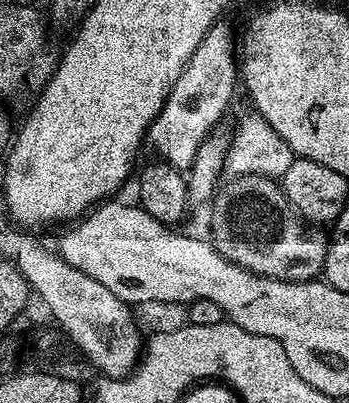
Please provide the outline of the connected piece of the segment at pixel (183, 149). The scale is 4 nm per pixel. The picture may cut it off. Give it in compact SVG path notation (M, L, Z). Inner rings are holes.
M224 24L211 25L202 43L194 47L194 55L190 55L182 75L178 75L178 83L174 83L162 111L152 120L152 125L148 129L147 144L149 146L152 144L152 149L160 156L157 158L161 162L174 166L177 171L187 170L192 164L194 155L198 155L198 147L219 126L216 124L219 123L228 104L231 103L232 92L238 89L238 45L232 42L231 27Z

